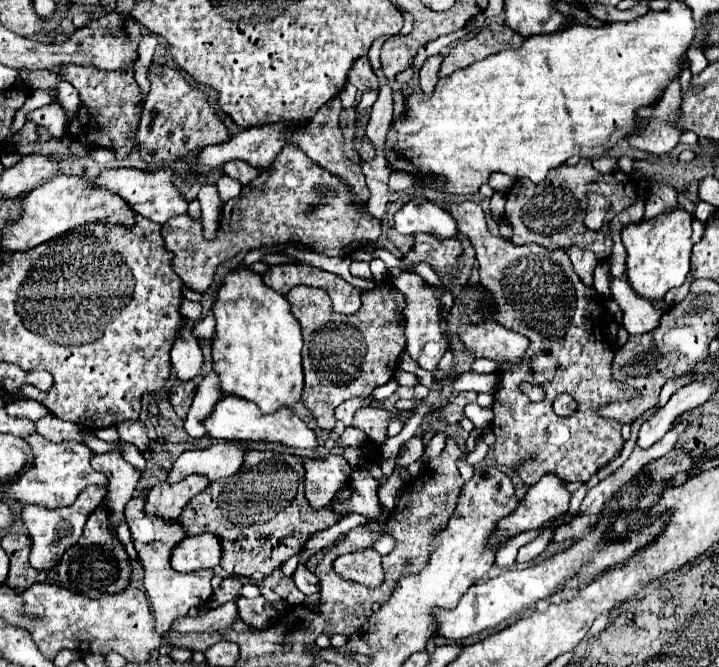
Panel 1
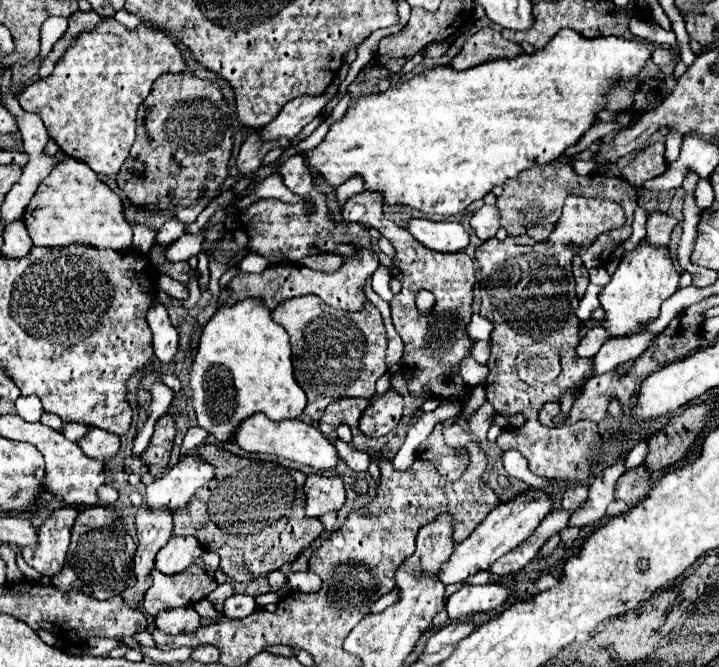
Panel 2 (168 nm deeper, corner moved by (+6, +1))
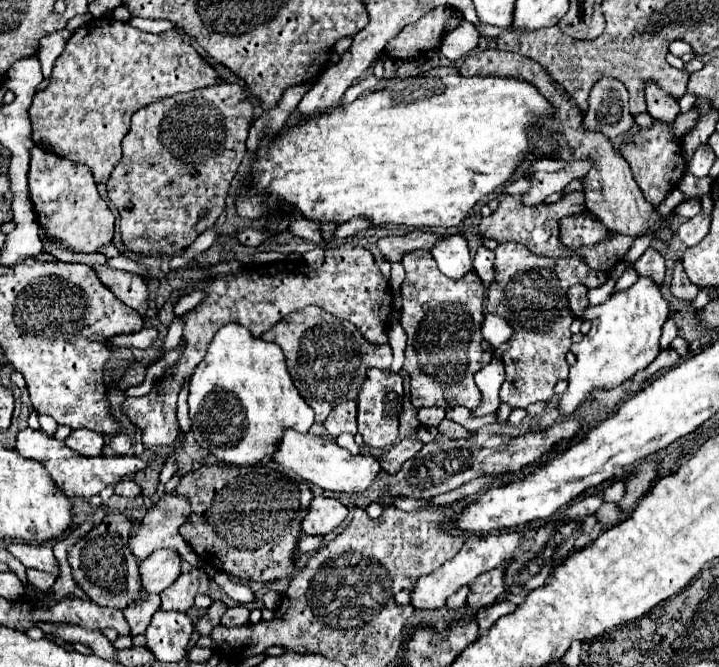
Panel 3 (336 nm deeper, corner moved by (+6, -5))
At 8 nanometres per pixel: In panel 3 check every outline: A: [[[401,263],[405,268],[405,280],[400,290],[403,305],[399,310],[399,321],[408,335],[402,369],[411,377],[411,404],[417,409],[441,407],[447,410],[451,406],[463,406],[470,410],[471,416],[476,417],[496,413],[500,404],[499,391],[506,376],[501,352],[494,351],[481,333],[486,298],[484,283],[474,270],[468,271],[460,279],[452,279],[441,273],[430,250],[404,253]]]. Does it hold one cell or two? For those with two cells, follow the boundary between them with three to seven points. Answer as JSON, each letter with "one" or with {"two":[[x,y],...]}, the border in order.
{"A":{"two":[[495,351],[490,361],[473,376],[473,380],[483,397],[480,405],[470,410]]}}

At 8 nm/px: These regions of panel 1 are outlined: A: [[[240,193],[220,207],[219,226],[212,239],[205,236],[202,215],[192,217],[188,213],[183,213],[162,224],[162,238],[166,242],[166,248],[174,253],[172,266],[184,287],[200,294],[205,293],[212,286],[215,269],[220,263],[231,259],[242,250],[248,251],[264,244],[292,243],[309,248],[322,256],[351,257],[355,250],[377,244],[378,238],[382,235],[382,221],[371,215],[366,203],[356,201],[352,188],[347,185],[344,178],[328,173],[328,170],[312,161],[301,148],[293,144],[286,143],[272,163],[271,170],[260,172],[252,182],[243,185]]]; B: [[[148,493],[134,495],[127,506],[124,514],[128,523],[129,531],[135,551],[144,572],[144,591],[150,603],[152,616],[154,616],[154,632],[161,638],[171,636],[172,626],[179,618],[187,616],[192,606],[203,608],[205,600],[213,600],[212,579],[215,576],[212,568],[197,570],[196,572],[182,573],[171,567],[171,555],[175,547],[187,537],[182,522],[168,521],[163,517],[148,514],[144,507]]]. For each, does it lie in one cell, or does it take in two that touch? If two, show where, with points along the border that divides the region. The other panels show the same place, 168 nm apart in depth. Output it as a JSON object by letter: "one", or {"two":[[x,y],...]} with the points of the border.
{"A":"one","B":"one"}

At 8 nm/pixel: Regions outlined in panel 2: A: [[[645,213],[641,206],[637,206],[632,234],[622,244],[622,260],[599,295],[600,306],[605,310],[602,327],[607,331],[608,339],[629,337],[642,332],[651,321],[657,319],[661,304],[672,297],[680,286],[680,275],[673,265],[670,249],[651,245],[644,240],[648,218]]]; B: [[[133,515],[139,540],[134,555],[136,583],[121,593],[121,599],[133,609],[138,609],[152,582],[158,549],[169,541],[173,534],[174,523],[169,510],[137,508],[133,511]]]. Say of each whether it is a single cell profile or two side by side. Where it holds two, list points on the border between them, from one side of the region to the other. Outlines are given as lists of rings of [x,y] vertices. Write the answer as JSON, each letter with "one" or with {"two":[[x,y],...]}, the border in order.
{"A":{"two":[[644,240],[633,249],[622,256]]},"B":"one"}

